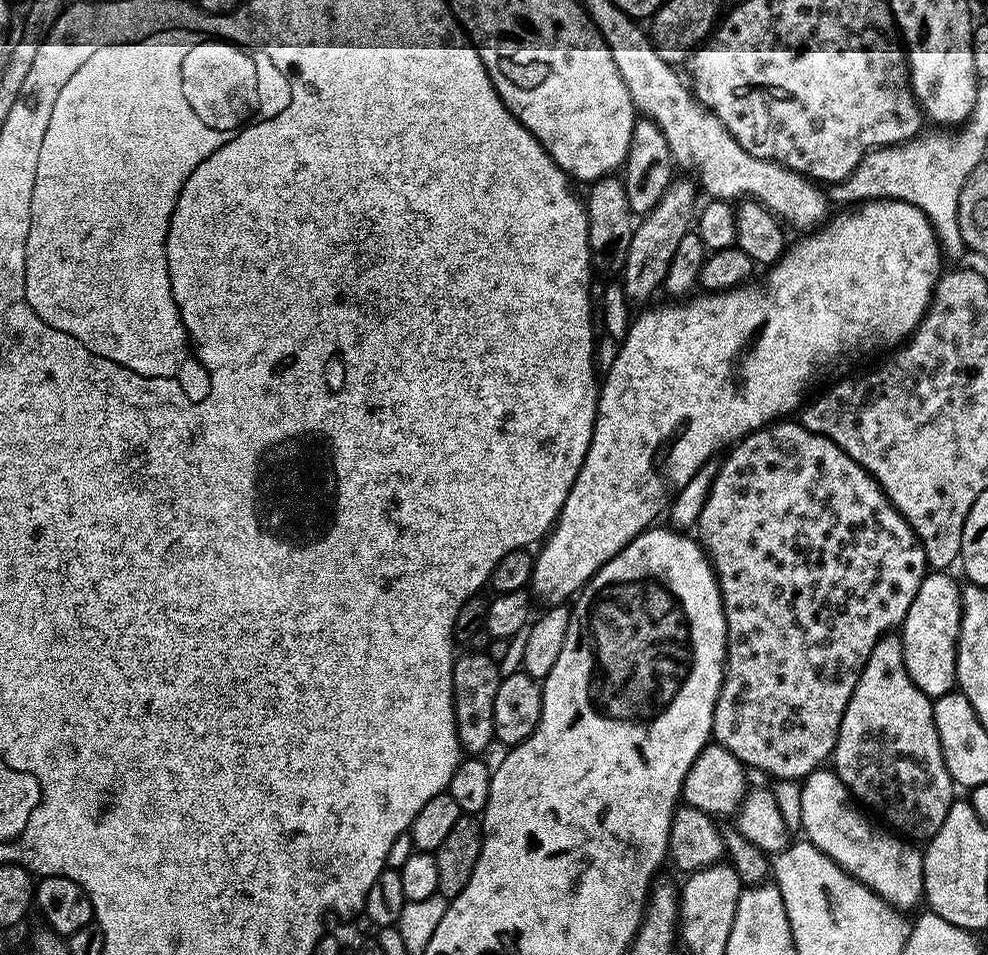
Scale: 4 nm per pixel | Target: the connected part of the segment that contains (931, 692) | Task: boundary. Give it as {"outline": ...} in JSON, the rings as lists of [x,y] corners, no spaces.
{"outline":[[[932,570],[925,575],[922,586],[918,586],[918,594],[914,602],[910,602],[910,610],[906,610],[906,618],[898,629],[906,674],[914,678],[914,686],[918,686],[922,694],[933,698],[956,688],[956,651],[962,626],[962,588],[948,575],[944,570]]]}

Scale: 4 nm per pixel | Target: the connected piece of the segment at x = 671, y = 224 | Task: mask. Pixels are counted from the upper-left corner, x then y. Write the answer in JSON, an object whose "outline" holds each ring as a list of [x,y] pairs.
{"outline":[[[673,179],[666,194],[662,194],[662,202],[658,202],[658,206],[654,206],[654,210],[650,210],[635,225],[633,238],[630,239],[630,250],[622,269],[622,285],[629,301],[648,300],[664,287],[666,270],[670,270],[670,258],[674,258],[682,238],[686,238],[686,234],[693,227],[694,213],[698,208],[697,185],[691,179],[688,180]]]}

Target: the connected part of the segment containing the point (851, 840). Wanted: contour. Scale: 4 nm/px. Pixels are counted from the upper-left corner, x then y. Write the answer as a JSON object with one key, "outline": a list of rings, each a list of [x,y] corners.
{"outline":[[[821,766],[804,777],[800,827],[806,839],[818,846],[822,854],[842,866],[855,880],[874,890],[874,894],[881,896],[887,904],[909,910],[916,903],[921,903],[924,894],[924,858],[921,849],[887,827],[875,828],[860,811],[861,805],[835,771]]]}

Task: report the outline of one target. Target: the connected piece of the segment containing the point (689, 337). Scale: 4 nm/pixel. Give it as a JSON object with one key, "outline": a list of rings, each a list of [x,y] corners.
{"outline":[[[865,200],[851,210],[841,212],[844,212],[841,216],[833,215],[823,226],[801,235],[804,237],[793,248],[791,245],[784,255],[765,271],[768,273],[761,280],[753,278],[736,288],[729,288],[727,292],[710,292],[699,294],[700,296],[693,295],[679,302],[668,302],[672,304],[652,308],[631,321],[628,336],[617,347],[620,349],[608,368],[608,377],[605,380],[603,377],[602,380],[600,403],[596,406],[596,425],[591,432],[590,450],[582,462],[582,470],[578,470],[578,478],[562,506],[560,516],[543,541],[544,549],[535,553],[536,565],[532,571],[530,588],[535,599],[539,603],[541,600],[541,605],[560,606],[571,601],[603,564],[617,556],[634,537],[653,527],[663,512],[665,515],[666,509],[686,486],[686,482],[690,482],[690,478],[698,474],[700,467],[713,459],[712,455],[715,452],[723,453],[751,432],[757,432],[759,428],[791,417],[788,415],[792,411],[795,413],[805,403],[804,395],[807,394],[808,387],[819,376],[826,375],[831,368],[836,368],[847,360],[856,360],[859,356],[872,356],[883,348],[895,349],[923,322],[932,302],[932,293],[936,290],[936,282],[942,275],[940,241],[937,240],[936,231],[932,229],[932,223],[926,218],[926,214],[918,210],[918,206],[910,206],[910,202],[901,200]]]}

